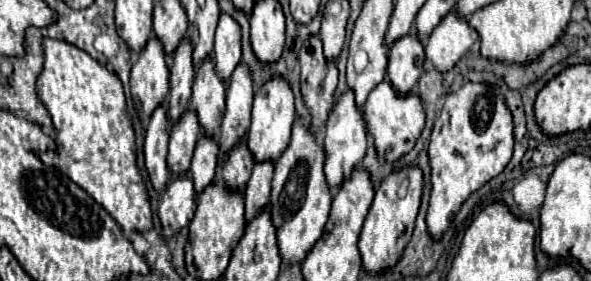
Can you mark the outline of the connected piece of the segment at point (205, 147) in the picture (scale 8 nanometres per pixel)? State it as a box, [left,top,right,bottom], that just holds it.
[189,136,219,194]

